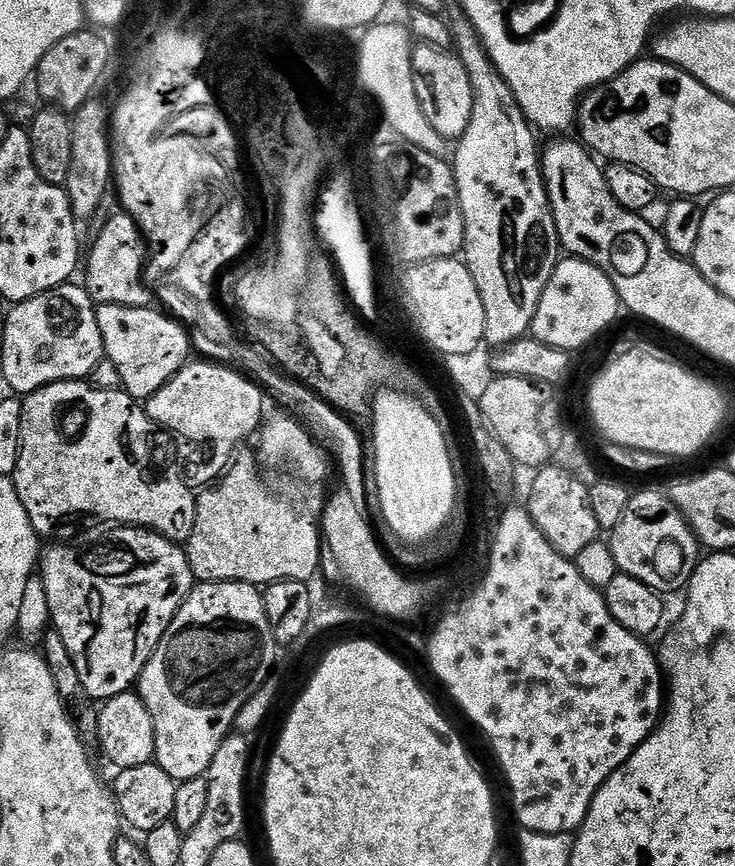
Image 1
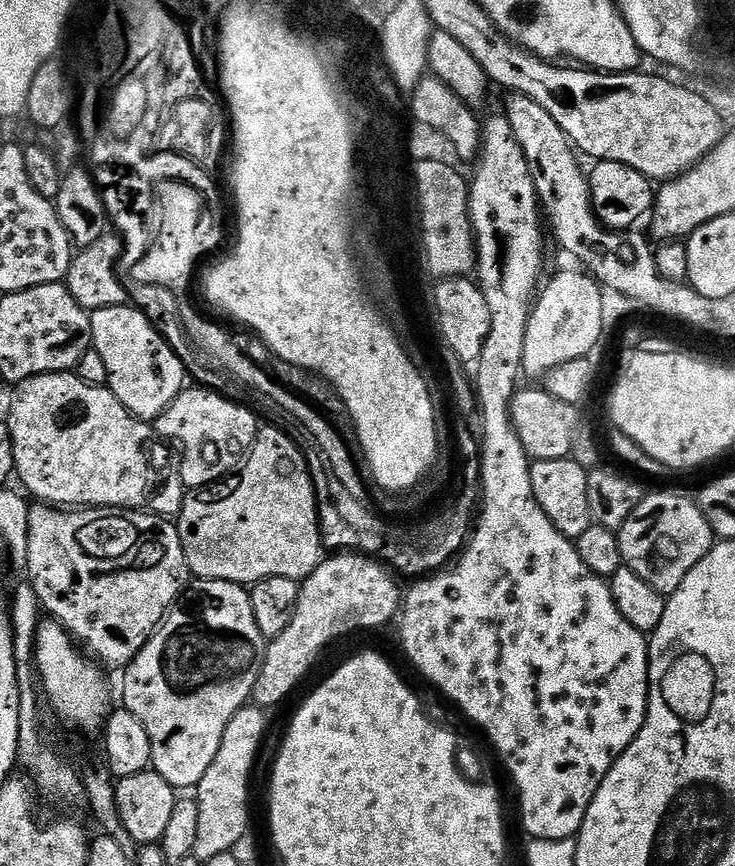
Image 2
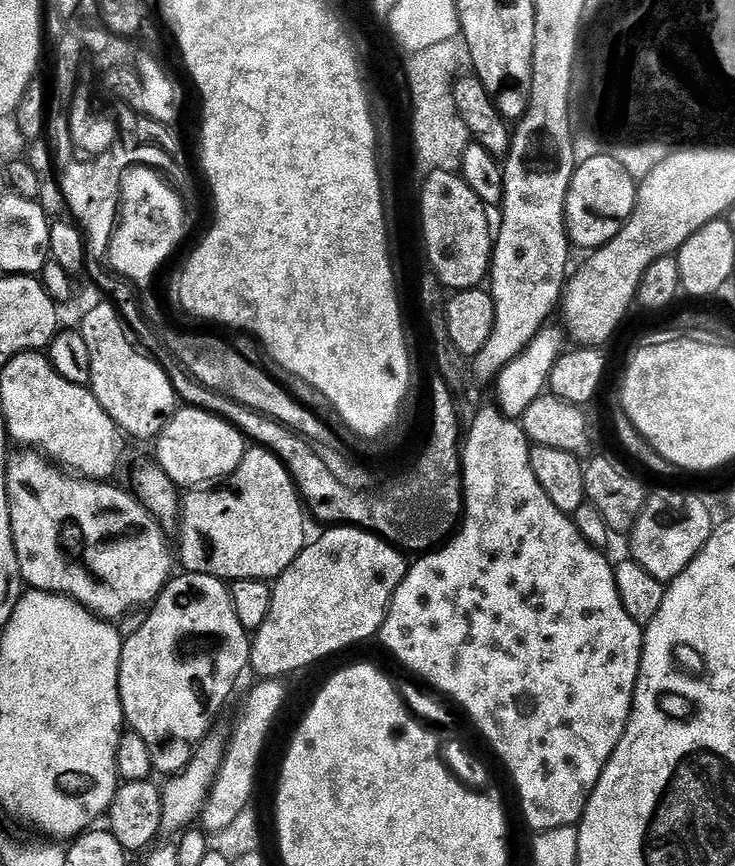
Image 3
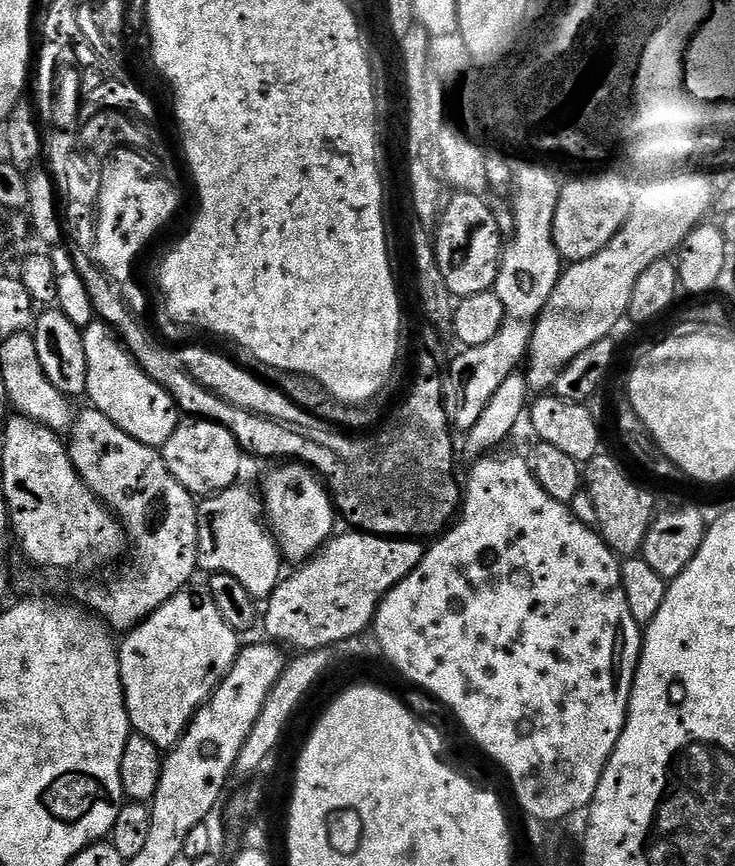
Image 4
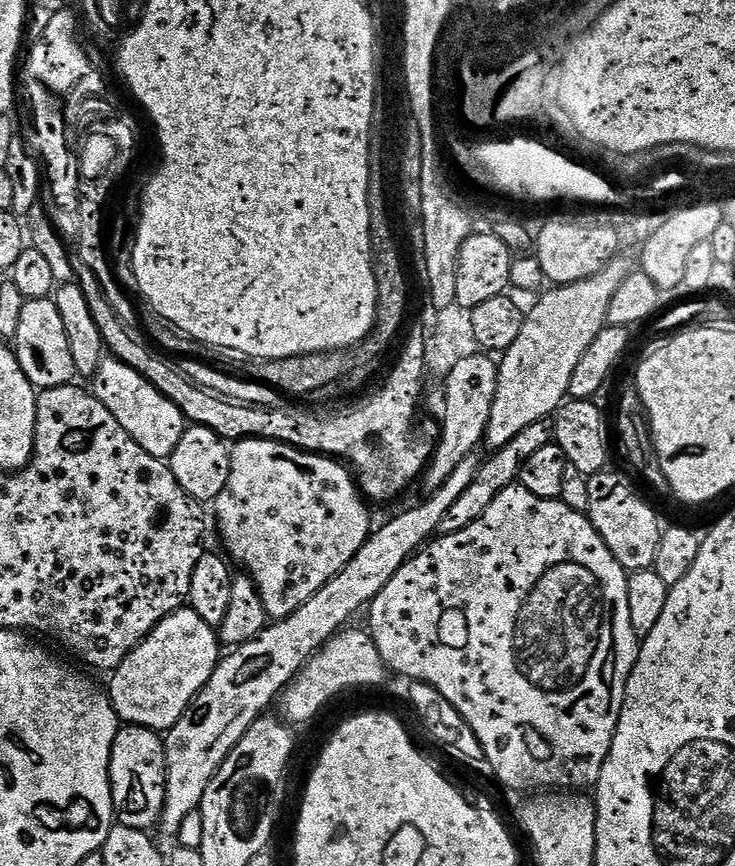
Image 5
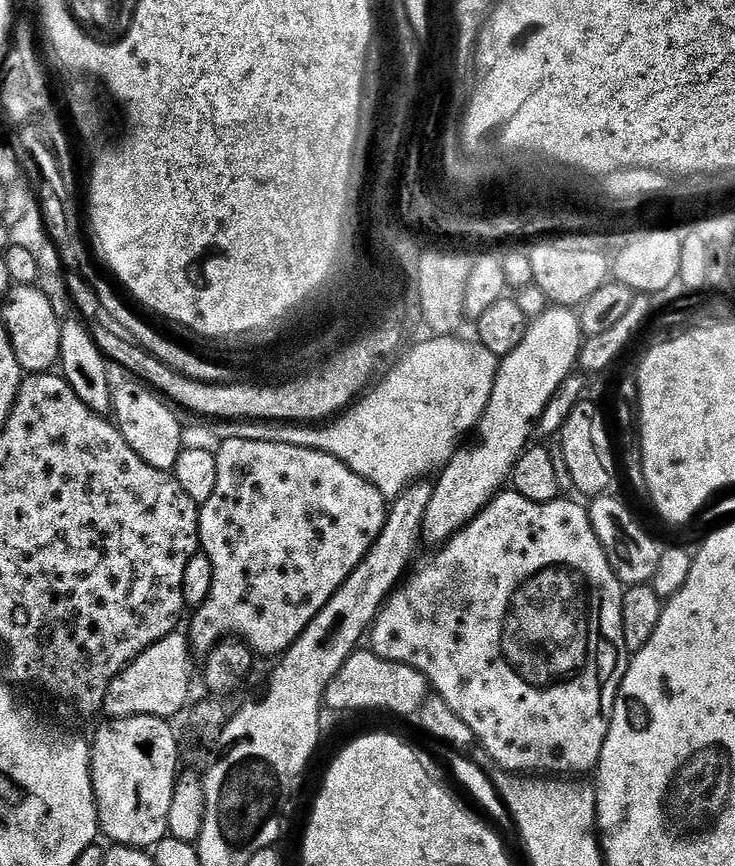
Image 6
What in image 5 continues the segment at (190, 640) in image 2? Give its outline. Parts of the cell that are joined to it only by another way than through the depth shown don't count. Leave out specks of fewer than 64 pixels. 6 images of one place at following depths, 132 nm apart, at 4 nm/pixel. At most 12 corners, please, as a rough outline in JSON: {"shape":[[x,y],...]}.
{"shape":[[181,606],[106,691],[125,725],[164,734],[221,659],[217,629]]}

